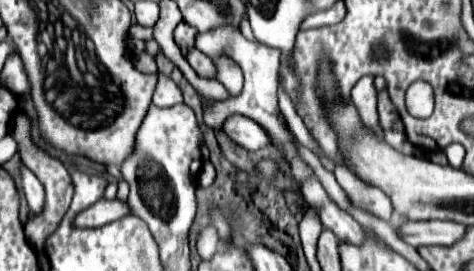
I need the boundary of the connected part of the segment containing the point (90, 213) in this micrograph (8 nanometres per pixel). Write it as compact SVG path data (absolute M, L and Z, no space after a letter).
M100 200L96 204L92 204L90 208L82 210L76 216L76 224L84 226L84 228L94 228L94 226L104 226L108 222L114 222L122 216L128 214L128 206L126 202L120 200Z

